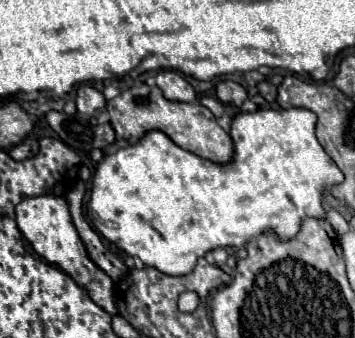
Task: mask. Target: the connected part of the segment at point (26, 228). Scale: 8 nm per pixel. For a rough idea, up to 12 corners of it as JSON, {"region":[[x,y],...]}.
{"region":[[40,195],[16,205],[32,249],[96,305],[118,315],[114,283],[90,261],[68,203]]}

